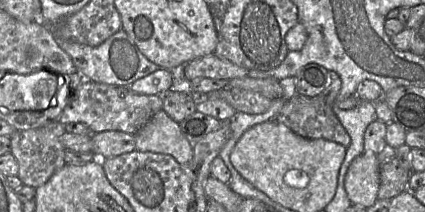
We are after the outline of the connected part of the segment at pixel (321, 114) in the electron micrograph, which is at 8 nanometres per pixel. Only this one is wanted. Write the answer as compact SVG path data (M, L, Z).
M330 71L329 74L331 82L322 93L314 97L296 94L285 102L274 120L284 124L301 137L308 139L325 139L339 143L347 148L351 143L351 138L338 120L333 108L341 89L341 79L334 71Z

